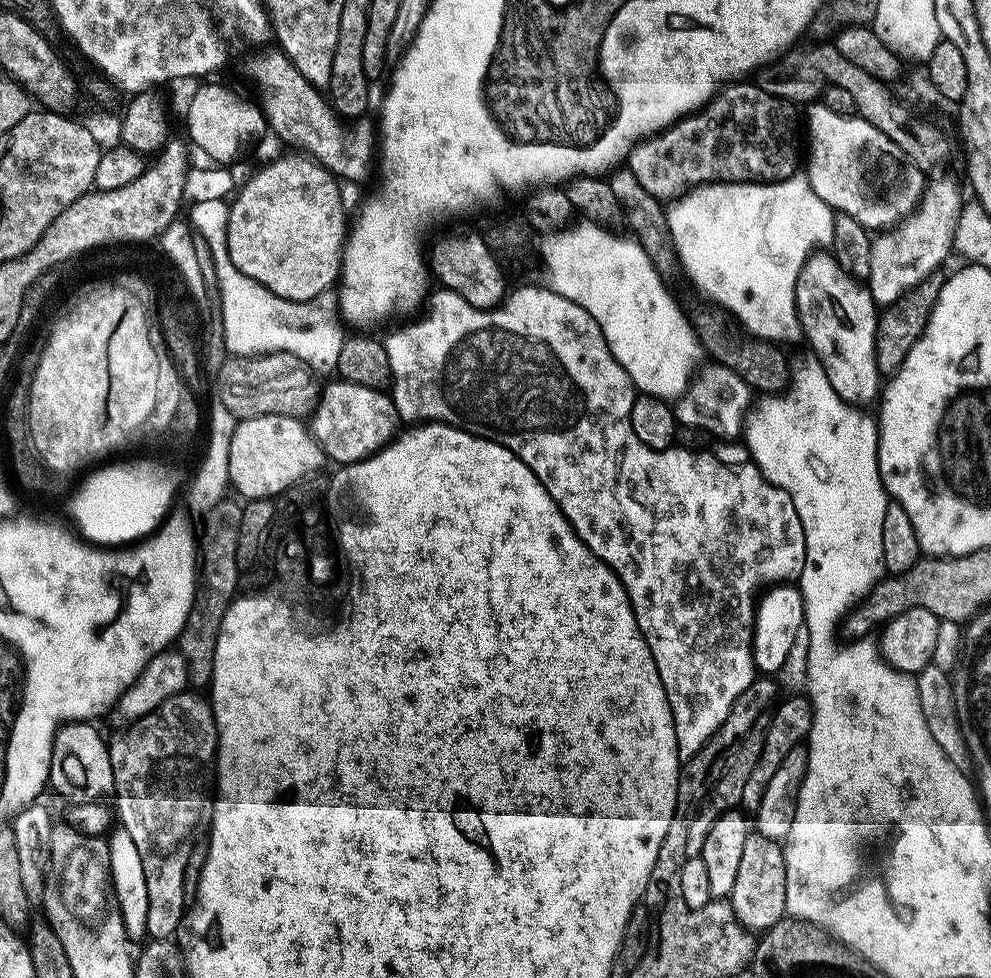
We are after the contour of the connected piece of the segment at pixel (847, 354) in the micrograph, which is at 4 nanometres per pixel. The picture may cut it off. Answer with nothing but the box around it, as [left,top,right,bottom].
[796,251,882,406]

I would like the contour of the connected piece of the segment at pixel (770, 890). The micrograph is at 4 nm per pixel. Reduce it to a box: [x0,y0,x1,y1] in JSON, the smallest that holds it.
[730,831,787,932]

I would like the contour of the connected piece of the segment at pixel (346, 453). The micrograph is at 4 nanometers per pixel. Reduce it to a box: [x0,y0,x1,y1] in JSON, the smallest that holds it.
[310,382,402,466]

